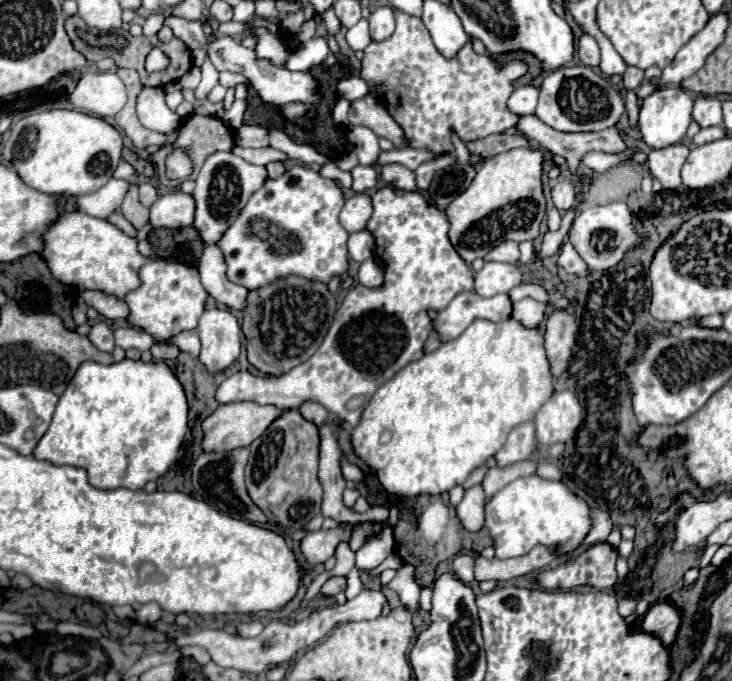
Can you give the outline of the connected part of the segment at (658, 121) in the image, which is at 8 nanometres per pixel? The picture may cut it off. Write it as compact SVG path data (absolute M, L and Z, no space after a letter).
M677 86L677 88L657 88L641 104L639 132L643 136L643 142L651 148L665 148L665 146L677 144L685 136L685 132L687 132L687 128L693 120L691 110L693 110L693 98L681 86Z

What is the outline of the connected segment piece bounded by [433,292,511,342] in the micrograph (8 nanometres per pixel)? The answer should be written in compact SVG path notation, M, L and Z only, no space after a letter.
M475 292L457 294L451 304L437 314L433 326L441 334L443 342L457 338L475 318L487 318L491 322L503 322L511 316L511 300L507 294L483 298Z

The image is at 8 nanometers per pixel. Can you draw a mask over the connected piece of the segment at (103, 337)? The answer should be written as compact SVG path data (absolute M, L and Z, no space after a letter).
M97 322L91 326L89 332L89 340L103 352L111 352L113 350L113 330L105 324L105 322Z

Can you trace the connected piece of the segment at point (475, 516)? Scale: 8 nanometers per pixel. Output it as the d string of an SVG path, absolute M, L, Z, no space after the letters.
M471 486L469 490L465 490L465 496L461 500L461 504L457 506L457 516L461 518L463 526L469 532L477 532L483 524L483 500L485 500L485 492L483 486Z

